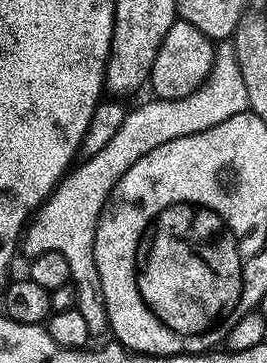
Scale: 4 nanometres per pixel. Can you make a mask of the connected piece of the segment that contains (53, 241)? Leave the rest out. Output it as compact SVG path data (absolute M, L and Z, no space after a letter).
M221 47L213 50L213 74L191 95L174 101L148 100L143 102L138 109L130 108L126 112L123 127L115 131L115 136L100 151L95 151L95 155L85 157L82 165L74 164L66 172L57 188L53 190L53 194L33 214L19 242L20 252L22 254L25 252L26 258L32 259L44 253L58 253L63 255L63 259L67 259L67 267L71 267L69 279L75 294L75 307L79 315L83 315L83 320L87 322L90 331L104 330L109 323L105 301L101 297L99 267L95 267L95 231L99 223L99 215L113 188L120 183L123 175L127 175L131 167L135 167L135 163L139 163L139 159L143 159L143 155L155 151L155 147L163 147L163 143L171 143L171 139L183 139L183 135L199 135L199 131L219 127L219 123L249 109L247 86L243 83L243 71L239 71L239 67L232 60L225 61L225 53Z

